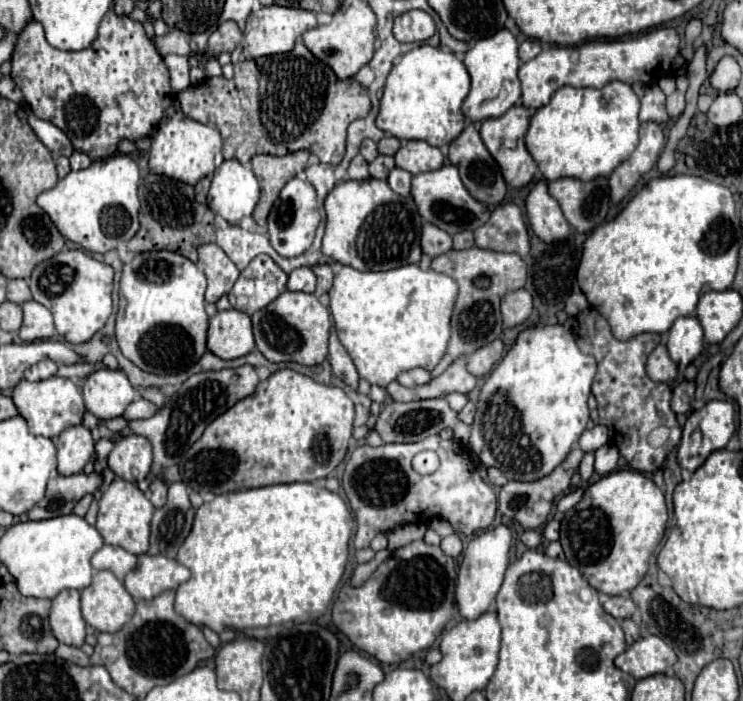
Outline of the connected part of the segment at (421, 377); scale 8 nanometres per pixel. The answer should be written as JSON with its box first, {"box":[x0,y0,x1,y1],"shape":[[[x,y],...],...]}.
{"box":[397,368,431,388],"shape":[[[413,368],[413,370],[403,372],[401,376],[397,376],[397,380],[399,380],[403,386],[413,388],[413,386],[421,386],[421,384],[431,382],[431,372],[425,370],[425,368]]]}

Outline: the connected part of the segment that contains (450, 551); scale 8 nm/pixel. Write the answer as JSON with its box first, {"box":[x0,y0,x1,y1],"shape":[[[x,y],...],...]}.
{"box":[441,534,463,558],"shape":[[[451,534],[451,536],[447,536],[447,538],[441,540],[441,548],[443,548],[443,552],[447,556],[457,558],[461,554],[461,550],[463,550],[463,542],[461,542],[461,538],[457,534]]]}

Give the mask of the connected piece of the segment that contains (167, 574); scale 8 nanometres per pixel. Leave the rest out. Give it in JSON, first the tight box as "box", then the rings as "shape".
{"box":[125,554,189,600],"shape":[[[141,554],[139,564],[125,576],[125,590],[135,600],[149,600],[165,590],[175,590],[189,580],[189,570],[173,558]]]}

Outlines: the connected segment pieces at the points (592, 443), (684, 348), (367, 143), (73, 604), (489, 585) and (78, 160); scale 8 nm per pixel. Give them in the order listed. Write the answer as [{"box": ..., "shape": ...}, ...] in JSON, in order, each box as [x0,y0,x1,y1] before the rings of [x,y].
[{"box":[579,424,609,452],"shape":[[[595,424],[591,430],[585,430],[579,438],[579,446],[583,452],[595,452],[597,448],[609,442],[609,430],[603,424]]]},{"box":[667,316,703,370],"shape":[[[695,316],[675,320],[669,330],[667,350],[679,370],[687,368],[703,350],[703,328]]]},{"box":[359,140,379,162],"shape":[[[363,140],[359,154],[361,154],[367,162],[373,162],[373,160],[379,156],[379,152],[377,152],[377,144],[375,144],[373,140]]]},{"box":[49,590,85,646],"shape":[[[61,590],[51,602],[49,624],[61,644],[81,646],[85,640],[85,620],[79,608],[79,590]]]},{"box":[457,526,511,620],"shape":[[[505,526],[491,528],[474,537],[463,552],[463,561],[459,565],[457,578],[457,608],[461,618],[475,620],[477,616],[485,614],[495,600],[499,586],[503,582],[503,574],[509,564],[509,548],[511,548],[511,532]]]},{"box":[69,152,91,170],"shape":[[[73,152],[73,156],[69,158],[69,162],[71,162],[71,168],[73,170],[83,170],[83,168],[89,168],[91,166],[89,156],[85,156],[83,152]]]}]

